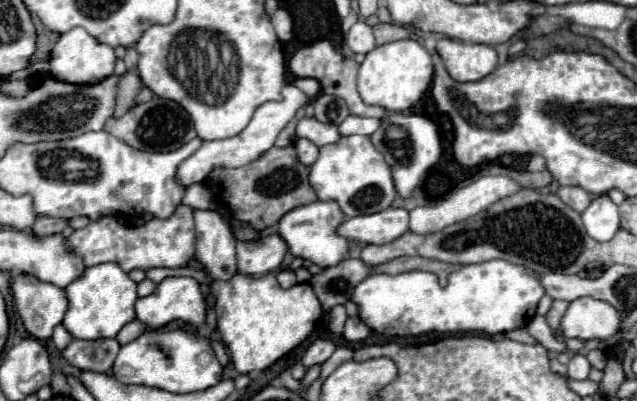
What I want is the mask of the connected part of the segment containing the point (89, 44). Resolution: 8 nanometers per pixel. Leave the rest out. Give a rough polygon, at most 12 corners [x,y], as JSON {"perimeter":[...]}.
{"perimeter":[[76,27],[60,35],[50,75],[76,85],[114,73],[114,47]]}

